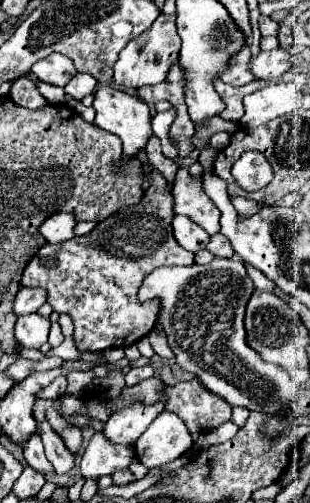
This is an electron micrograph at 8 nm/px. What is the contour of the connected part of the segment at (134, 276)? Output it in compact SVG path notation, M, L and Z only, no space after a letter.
M151 169L151 187L139 205L123 207L109 219L97 223L97 227L83 237L75 237L61 245L43 245L27 263L21 275L21 287L43 287L49 297L47 303L55 313L67 313L75 325L75 345L79 351L105 351L111 347L129 347L141 337L153 331L157 321L157 301L137 303L137 287L141 279L163 265L193 265L193 253L185 251L169 231L169 219L173 219L173 195L165 177Z

